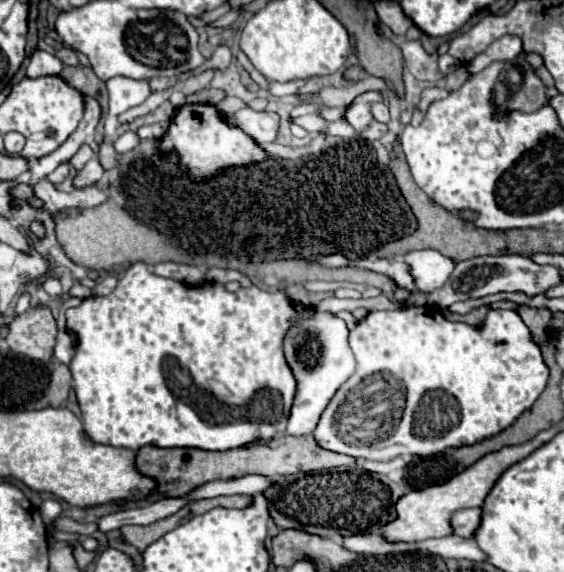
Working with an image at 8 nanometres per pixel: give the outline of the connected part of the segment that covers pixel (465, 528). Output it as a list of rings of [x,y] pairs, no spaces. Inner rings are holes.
[[[480,508],[458,510],[452,516],[454,534],[458,534],[462,538],[472,538],[476,534],[476,530],[478,530],[478,522],[482,522],[482,510]]]

